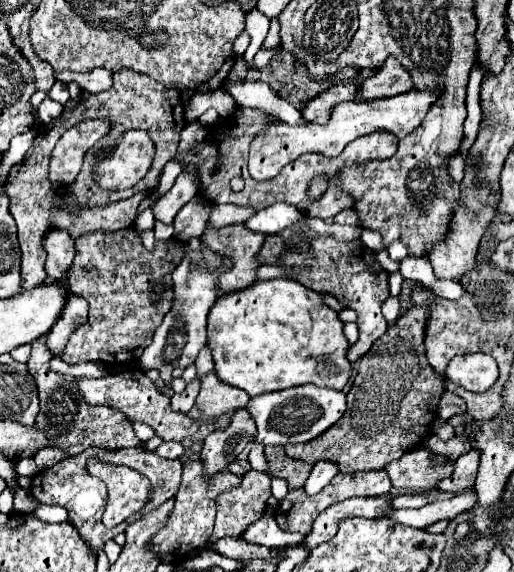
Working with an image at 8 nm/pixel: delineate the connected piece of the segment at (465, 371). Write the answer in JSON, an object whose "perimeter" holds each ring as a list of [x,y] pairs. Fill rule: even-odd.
{"perimeter":[[[484,353],[458,355],[448,363],[446,379],[468,391],[486,391],[498,381],[498,365]]]}

